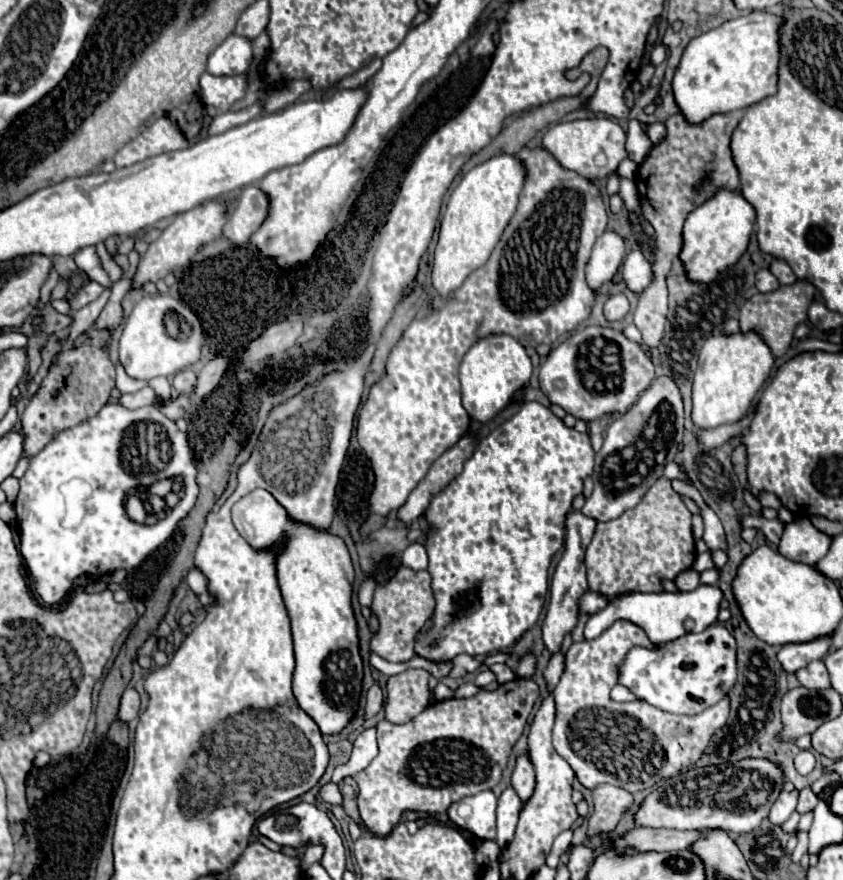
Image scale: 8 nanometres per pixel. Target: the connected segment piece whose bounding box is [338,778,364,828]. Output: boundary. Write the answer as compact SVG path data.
M344 778L344 780L338 784L338 788L340 788L340 794L344 796L342 808L346 810L346 814L348 814L352 820L358 822L360 828L364 828L364 824L362 824L362 820L360 820L360 814L358 814L358 806L356 806L356 796L358 796L358 786L356 786L356 782L354 782L352 778Z

